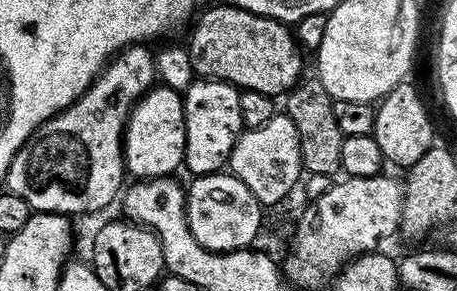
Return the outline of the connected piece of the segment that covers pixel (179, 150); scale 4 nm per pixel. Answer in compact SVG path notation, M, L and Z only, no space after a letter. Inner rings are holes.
M164 84L152 90L133 105L123 135L125 168L134 179L164 178L185 161L185 125L181 94ZM134 174L134 175L133 175Z

